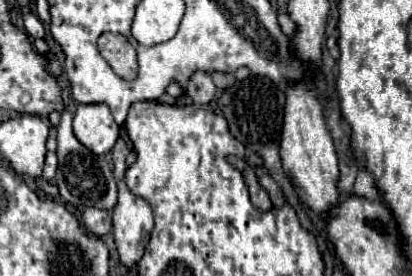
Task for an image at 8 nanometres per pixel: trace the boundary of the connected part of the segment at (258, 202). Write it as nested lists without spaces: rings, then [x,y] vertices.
[[[246,166],[246,170],[242,172],[242,176],[244,176],[244,180],[246,180],[248,188],[250,188],[250,200],[252,200],[252,204],[254,204],[258,210],[270,210],[270,208],[272,208],[272,202],[270,202],[266,190],[260,186],[254,170],[252,170],[250,166]]]

